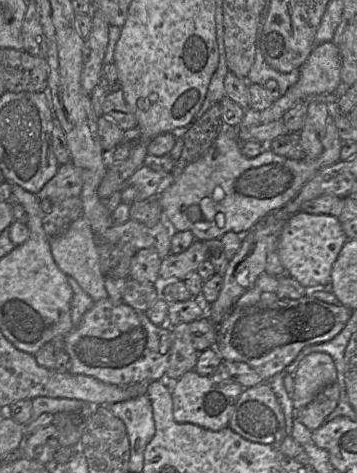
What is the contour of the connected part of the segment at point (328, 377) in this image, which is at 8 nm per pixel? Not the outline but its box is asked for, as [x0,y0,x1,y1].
[292,352,337,410]

